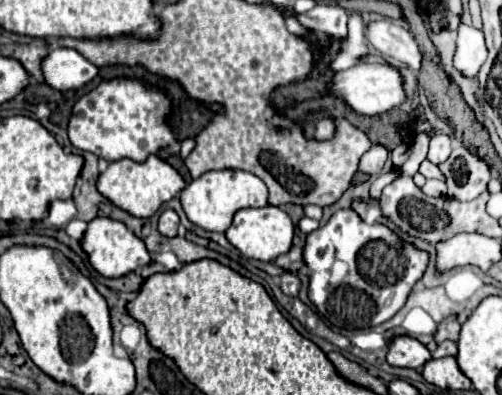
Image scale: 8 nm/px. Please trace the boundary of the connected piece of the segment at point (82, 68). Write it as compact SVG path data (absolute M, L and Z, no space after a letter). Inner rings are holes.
M53 49L43 61L45 81L57 91L77 91L87 85L95 75L97 67L87 61L75 49Z

